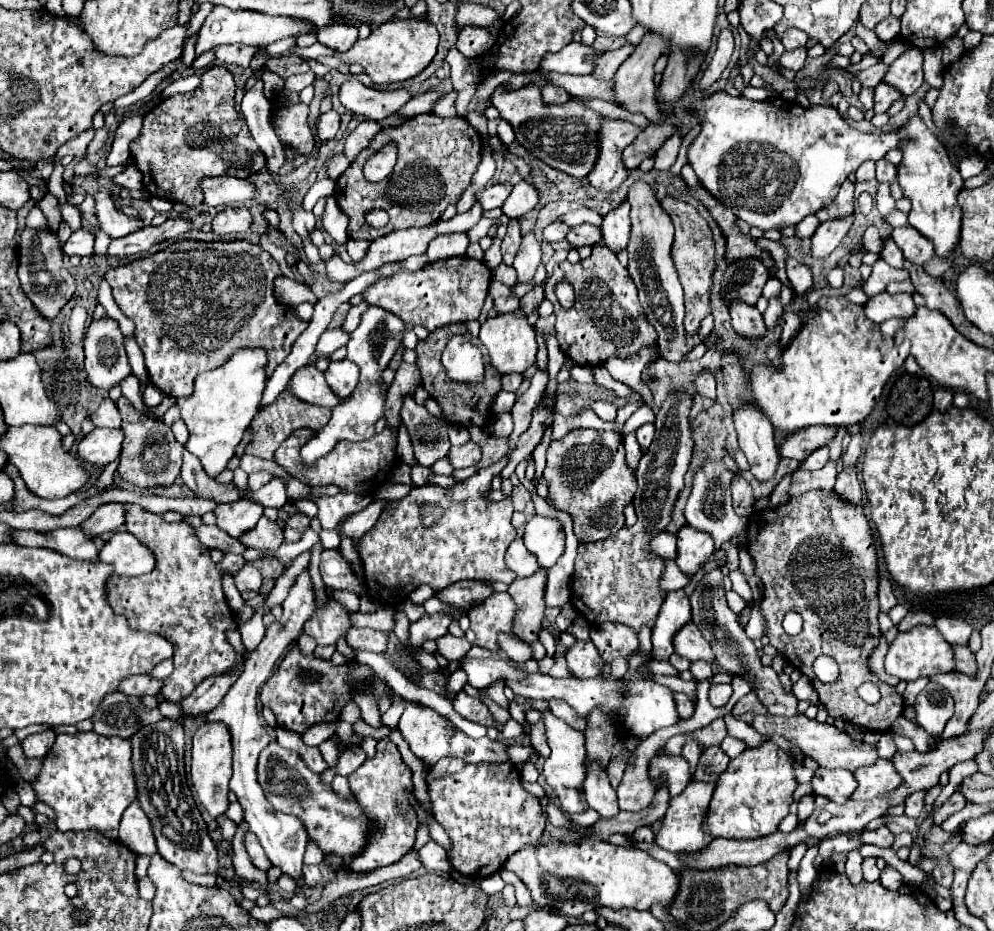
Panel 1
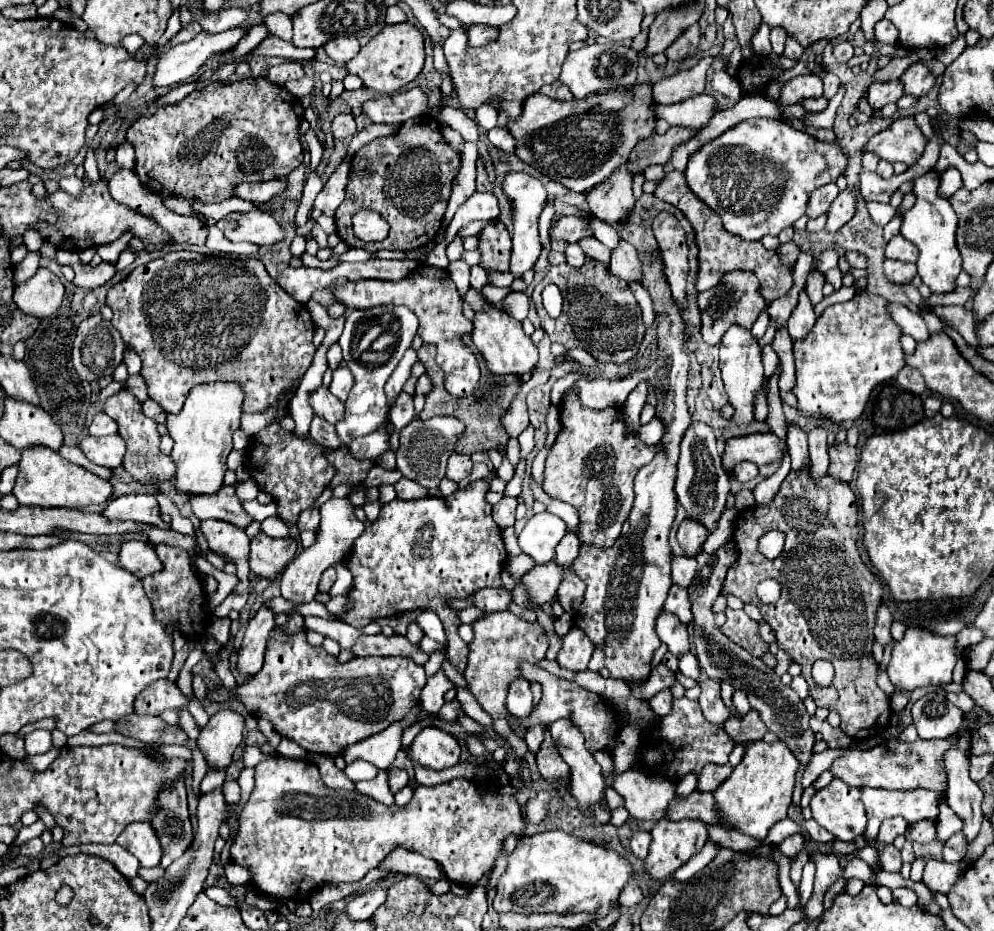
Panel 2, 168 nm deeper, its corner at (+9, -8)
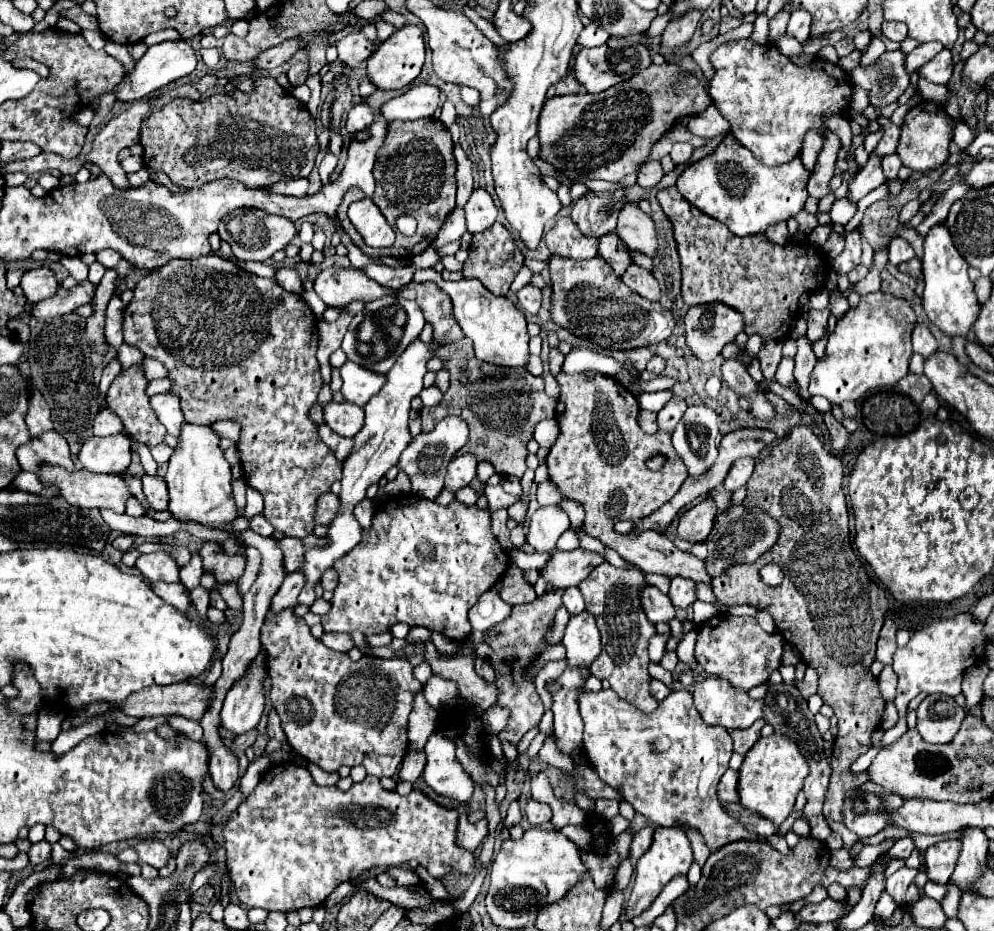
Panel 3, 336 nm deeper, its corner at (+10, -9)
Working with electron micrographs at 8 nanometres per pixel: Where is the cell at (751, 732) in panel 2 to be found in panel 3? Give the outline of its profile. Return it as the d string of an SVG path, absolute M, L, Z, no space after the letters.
M759 719L759 723L753 723L751 727L747 727L747 731L729 731L731 737L733 737L733 741L735 741L733 749L737 753L745 755L755 745L755 741L761 737L761 727L763 725L765 725L765 721Z

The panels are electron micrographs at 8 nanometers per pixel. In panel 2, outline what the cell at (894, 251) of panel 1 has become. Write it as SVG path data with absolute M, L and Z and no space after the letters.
M886 260L884 262L884 272L886 276L896 282L896 284L906 284L916 276L916 266L914 264L904 264L896 260Z

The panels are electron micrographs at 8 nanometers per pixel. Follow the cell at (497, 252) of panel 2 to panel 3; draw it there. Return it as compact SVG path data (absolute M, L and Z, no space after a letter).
M493 223L489 229L473 235L471 245L469 245L469 259L463 265L463 275L467 279L471 279L471 277L481 279L481 283L493 295L507 295L509 285L521 267L523 267L523 253L515 245L513 235L501 223Z

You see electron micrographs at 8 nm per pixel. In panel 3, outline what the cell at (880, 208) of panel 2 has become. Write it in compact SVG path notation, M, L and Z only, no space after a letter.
M846 197L835 200L831 209L831 221L845 226L855 215L857 204L851 203Z

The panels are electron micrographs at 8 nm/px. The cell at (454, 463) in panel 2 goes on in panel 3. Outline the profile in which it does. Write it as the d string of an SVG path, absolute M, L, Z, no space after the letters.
M457 455L447 467L445 489L457 491L457 489L469 485L475 477L475 467L477 467L477 459L473 455Z

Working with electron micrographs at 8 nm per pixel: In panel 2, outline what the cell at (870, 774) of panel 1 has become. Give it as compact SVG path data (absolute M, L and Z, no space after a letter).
M862 788L862 802L866 806L868 818L894 818L902 816L908 824L916 824L920 820L936 820L938 804L942 802L942 794L932 790L876 790Z

